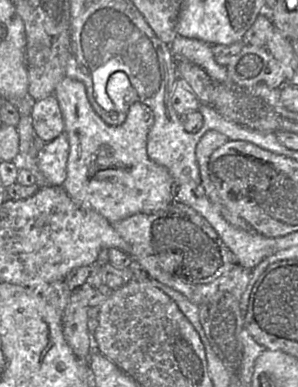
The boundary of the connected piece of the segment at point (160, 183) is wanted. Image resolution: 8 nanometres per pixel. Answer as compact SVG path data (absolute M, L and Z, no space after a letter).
M65 76L57 85L56 96L65 122L69 139L67 178L63 188L77 204L92 209L114 224L137 213L153 213L174 202L174 181L169 171L154 161L147 153L147 136L154 123L153 111L146 105L135 102L129 109L122 125L108 125L90 104L85 85Z

